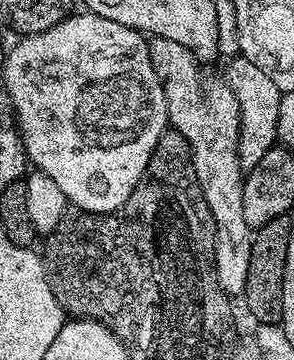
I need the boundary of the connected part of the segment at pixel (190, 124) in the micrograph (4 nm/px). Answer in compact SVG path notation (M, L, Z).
M151 37L149 55L153 59L153 71L161 79L161 87L165 91L167 104L167 120L170 128L176 129L191 148L191 162L197 171L197 179L201 191L205 195L205 203L209 203L209 211L215 224L215 270L217 283L227 292L227 296L235 299L245 291L245 283L249 275L249 255L251 254L251 239L253 230L245 223L242 206L242 187L245 172L238 162L238 135L241 115L238 113L237 99L227 85L226 80L210 77L204 66L181 43L173 43L173 39Z

